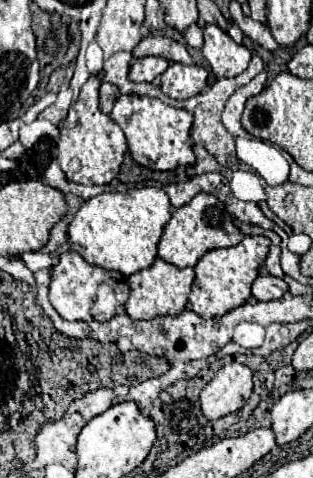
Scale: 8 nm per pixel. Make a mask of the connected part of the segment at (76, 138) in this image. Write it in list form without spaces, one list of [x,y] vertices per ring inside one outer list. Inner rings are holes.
[[[90,76],[82,86],[78,100],[68,110],[66,120],[60,124],[60,142],[58,142],[58,164],[64,170],[70,182],[78,184],[110,184],[120,170],[124,154],[128,150],[126,136],[108,114],[102,114],[98,108],[98,88],[100,76]]]

